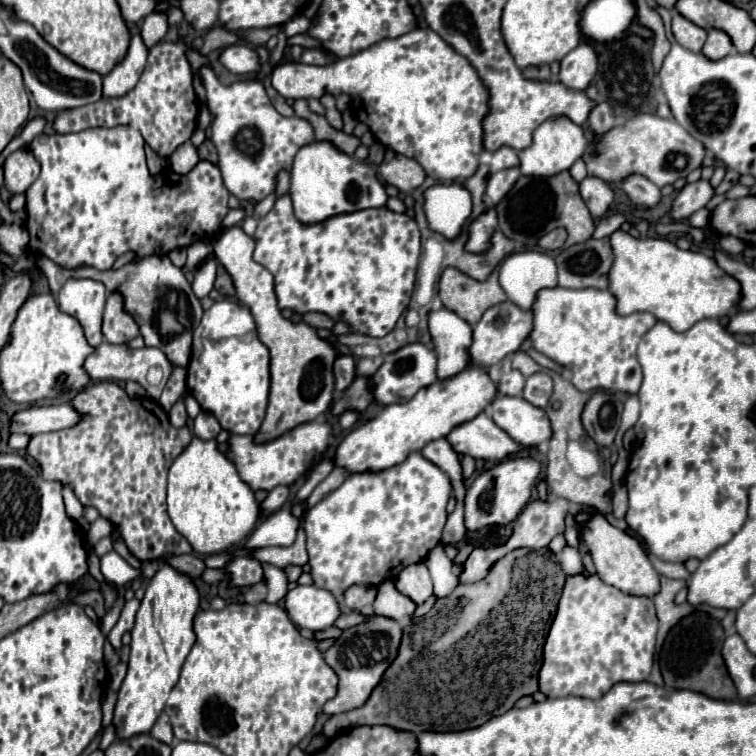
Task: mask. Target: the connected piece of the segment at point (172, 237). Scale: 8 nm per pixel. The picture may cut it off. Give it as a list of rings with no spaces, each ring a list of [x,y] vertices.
[[[96,127],[96,129],[84,129],[84,131],[78,131],[78,133],[68,133],[68,135],[38,135],[32,143],[32,153],[36,157],[36,161],[40,163],[42,171],[38,175],[38,179],[26,189],[26,229],[30,233],[30,251],[36,253],[36,255],[44,255],[48,259],[52,259],[58,267],[64,267],[64,269],[78,269],[78,267],[94,267],[94,269],[100,269],[100,271],[108,271],[114,261],[118,257],[122,257],[124,253],[132,251],[134,253],[134,261],[140,261],[148,255],[168,255],[172,249],[180,249],[180,247],[190,247],[192,243],[196,241],[202,241],[202,239],[212,239],[218,231],[220,231],[220,225],[228,213],[228,189],[224,187],[222,183],[222,177],[220,177],[220,169],[210,163],[210,161],[198,161],[198,165],[194,165],[186,175],[178,175],[174,171],[170,171],[170,179],[168,175],[160,173],[158,177],[152,177],[152,173],[148,171],[148,165],[146,165],[146,153],[144,153],[144,139],[140,135],[140,131],[136,131],[134,127],[112,127],[112,129],[106,129],[106,127]]]

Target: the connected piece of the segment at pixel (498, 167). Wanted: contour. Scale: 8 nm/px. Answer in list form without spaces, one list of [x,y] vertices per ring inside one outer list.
[[[500,147],[492,153],[492,163],[490,163],[490,173],[508,169],[518,165],[518,153],[512,147]]]

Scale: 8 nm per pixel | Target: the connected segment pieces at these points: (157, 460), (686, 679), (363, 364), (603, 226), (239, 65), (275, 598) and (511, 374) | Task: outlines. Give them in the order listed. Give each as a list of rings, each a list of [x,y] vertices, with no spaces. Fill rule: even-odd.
[[[112,381],[90,383],[70,401],[70,405],[82,417],[74,427],[44,435],[32,435],[26,447],[26,455],[36,459],[42,477],[46,481],[60,481],[62,485],[72,487],[84,507],[98,509],[100,517],[112,523],[112,541],[120,537],[130,553],[140,561],[152,561],[164,553],[192,553],[190,543],[182,539],[166,513],[168,467],[172,465],[176,455],[180,455],[180,451],[192,441],[190,429],[172,427],[168,413],[156,401],[148,397],[130,397],[120,385]]]
[[[660,577],[660,591],[652,597],[654,605],[656,605],[656,615],[660,621],[660,629],[658,629],[658,639],[662,641],[660,645],[660,669],[662,669],[662,677],[664,677],[664,685],[668,689],[690,689],[690,691],[698,691],[704,693],[712,699],[724,699],[724,701],[734,701],[736,699],[736,687],[724,667],[720,649],[724,643],[724,629],[720,625],[720,621],[712,619],[702,607],[698,605],[690,605],[690,603],[682,603],[676,605],[674,597],[678,593],[678,589],[682,589],[686,585],[686,581],[676,581],[676,579],[668,579],[668,577]]]
[[[376,357],[376,359],[358,359],[358,363],[356,363],[356,375],[360,377],[360,375],[364,375],[364,377],[370,377],[378,367],[380,367],[380,363],[382,363],[384,359],[382,357]]]
[[[609,214],[596,224],[592,237],[601,239],[610,236],[614,231],[621,228],[624,222],[629,221],[622,214]]]
[[[228,45],[222,49],[218,61],[232,73],[250,73],[258,71],[258,55],[254,49],[244,45]]]
[[[264,563],[264,577],[266,577],[266,583],[268,583],[268,595],[266,595],[266,601],[268,603],[278,603],[284,595],[286,595],[286,585],[288,585],[288,579],[286,579],[286,573],[274,565],[268,565]]]
[[[512,369],[512,371],[508,371],[508,373],[502,375],[498,393],[500,393],[500,395],[512,395],[512,397],[522,395],[522,391],[524,391],[524,383],[526,383],[524,375],[522,375],[520,371]]]

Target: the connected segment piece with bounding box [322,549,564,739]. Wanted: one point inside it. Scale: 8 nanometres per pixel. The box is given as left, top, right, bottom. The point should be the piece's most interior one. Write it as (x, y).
(477, 652)

